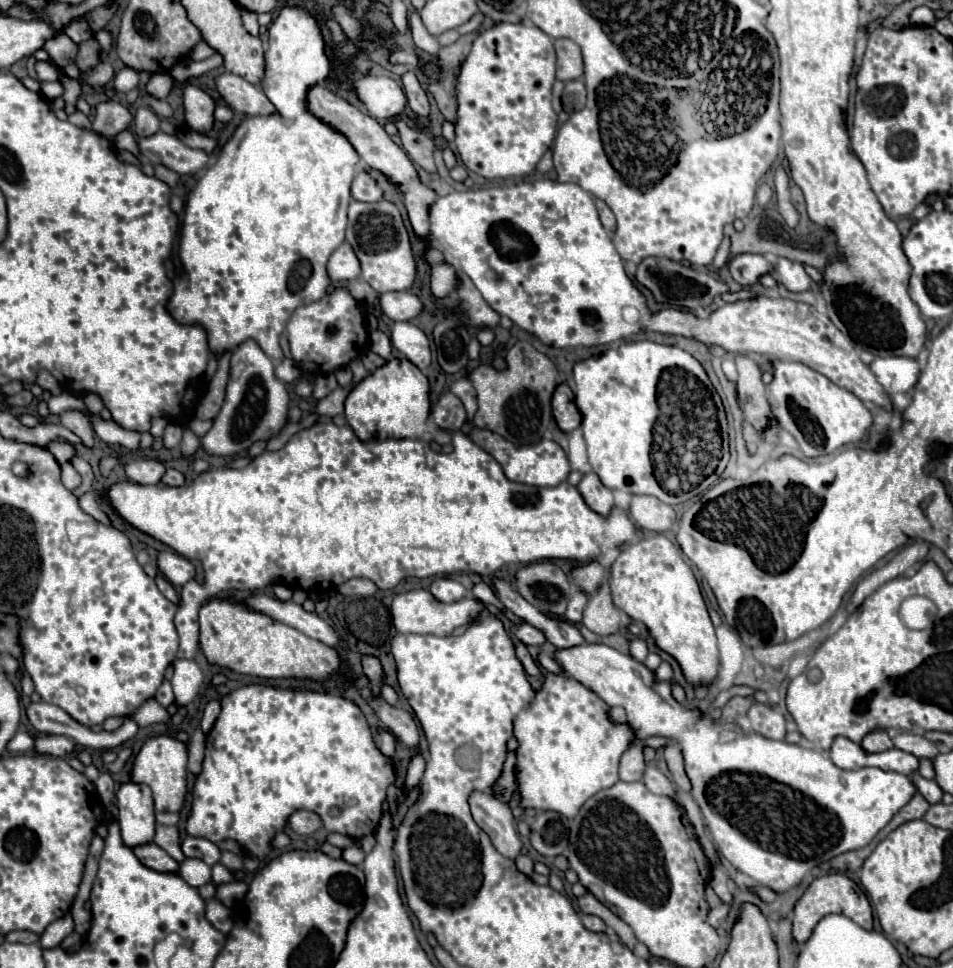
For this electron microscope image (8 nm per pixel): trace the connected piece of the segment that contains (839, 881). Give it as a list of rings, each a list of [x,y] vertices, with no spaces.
[[[834,872],[834,874],[826,874],[826,876],[820,876],[816,878],[808,890],[804,892],[804,896],[798,900],[796,908],[794,908],[794,918],[792,918],[792,934],[794,934],[794,940],[796,942],[806,942],[814,930],[814,926],[828,914],[844,914],[848,916],[850,920],[854,920],[856,924],[860,924],[862,928],[866,930],[872,930],[874,926],[874,918],[872,918],[872,906],[864,894],[864,890],[852,882],[846,874],[840,874],[840,872]]]

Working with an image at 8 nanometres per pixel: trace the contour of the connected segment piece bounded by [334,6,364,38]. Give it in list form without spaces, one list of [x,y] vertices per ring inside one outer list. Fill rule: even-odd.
[[[334,6],[334,16],[336,16],[336,20],[338,20],[338,24],[342,26],[342,30],[344,30],[344,34],[346,36],[350,36],[350,38],[358,38],[358,36],[362,36],[362,24],[356,20],[356,18],[352,18],[348,12],[346,12],[346,8],[344,6]]]

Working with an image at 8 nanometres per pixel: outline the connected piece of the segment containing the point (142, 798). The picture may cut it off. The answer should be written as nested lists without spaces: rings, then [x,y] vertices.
[[[136,782],[122,784],[116,794],[116,806],[118,806],[118,824],[124,844],[134,848],[152,842],[156,820],[154,820],[154,802],[150,788],[146,784],[136,784]]]

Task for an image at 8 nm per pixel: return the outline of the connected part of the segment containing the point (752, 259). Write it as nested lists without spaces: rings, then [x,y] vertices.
[[[738,254],[732,256],[728,262],[730,274],[732,278],[742,284],[742,286],[752,286],[754,282],[758,282],[758,278],[766,272],[770,272],[770,264],[764,256],[760,254]]]

